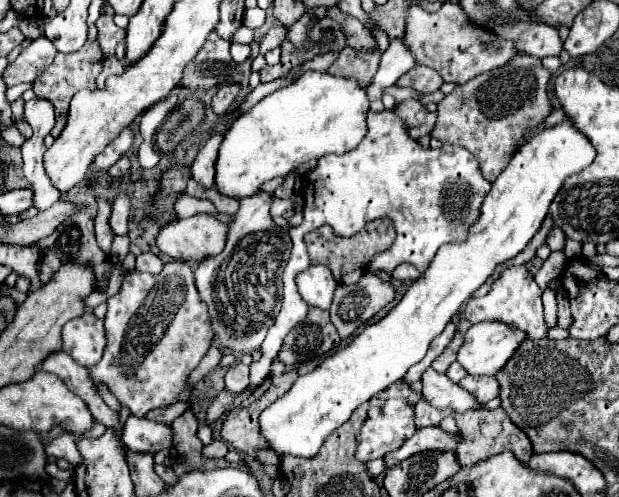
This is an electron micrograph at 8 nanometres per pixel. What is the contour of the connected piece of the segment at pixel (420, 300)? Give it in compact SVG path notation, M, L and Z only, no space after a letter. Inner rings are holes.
M564 119L556 123L556 127L546 127L532 135L492 183L492 191L480 209L482 215L470 227L466 241L442 245L426 273L408 287L402 301L384 319L364 327L344 349L324 359L312 373L298 377L288 395L274 401L260 415L262 435L270 441L272 449L298 457L314 457L324 439L338 429L360 403L370 401L378 391L402 379L406 371L426 355L430 341L444 331L446 323L464 307L486 277L490 277L496 265L526 247L540 229L564 179L584 171L594 157L596 149L588 137L576 129L572 119Z

